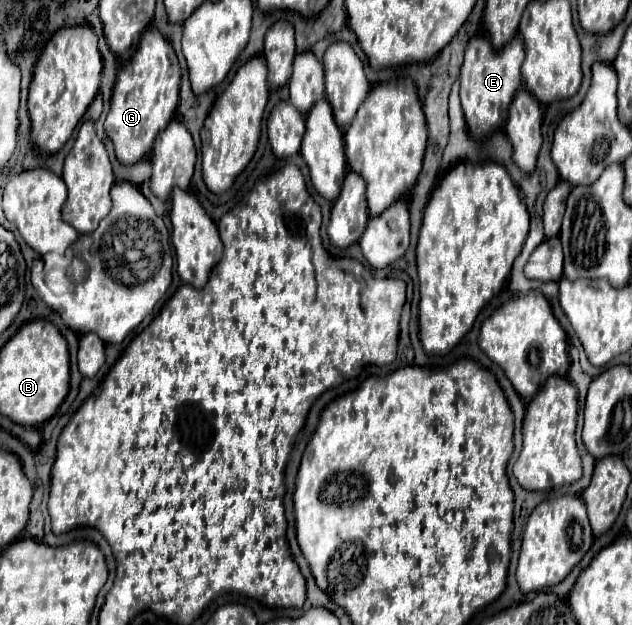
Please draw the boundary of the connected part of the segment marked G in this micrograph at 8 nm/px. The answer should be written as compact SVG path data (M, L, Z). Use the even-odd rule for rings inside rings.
M150 27L144 31L140 45L138 45L136 53L132 55L132 59L128 63L124 63L124 67L118 71L118 79L116 79L112 99L110 99L110 113L104 123L106 135L114 143L114 151L116 151L116 157L120 163L132 165L132 163L144 159L146 155L150 155L156 135L174 117L174 111L178 105L178 91L180 91L180 65L178 65L176 53L174 53L172 45L154 27Z

